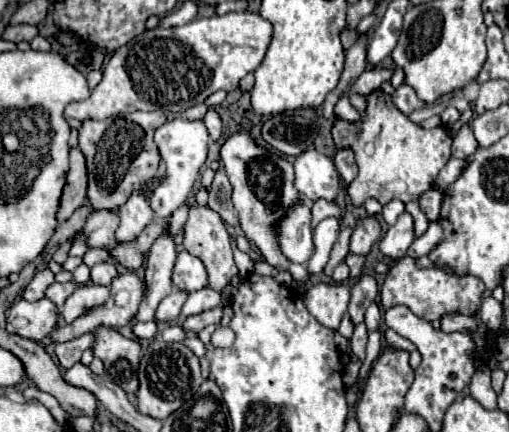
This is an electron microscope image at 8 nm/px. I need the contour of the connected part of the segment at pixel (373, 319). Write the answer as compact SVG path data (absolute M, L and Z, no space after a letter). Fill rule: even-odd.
M373 303L373 305L367 309L367 313L365 313L365 325L367 325L369 331L373 331L373 329L379 327L379 321L381 321L381 311L379 311L379 307Z

